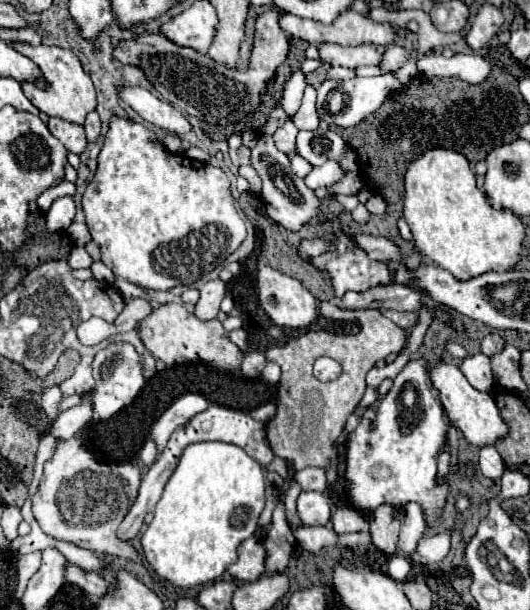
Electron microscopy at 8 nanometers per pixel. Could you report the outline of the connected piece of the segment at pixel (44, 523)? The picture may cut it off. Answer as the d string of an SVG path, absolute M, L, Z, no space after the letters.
M79 434L71 440L59 440L57 452L45 464L43 478L33 496L33 516L41 530L57 540L65 540L99 554L141 560L129 542L121 542L117 538L117 526L137 498L139 484L141 474L135 464L99 462L95 454L87 450L85 434Z

